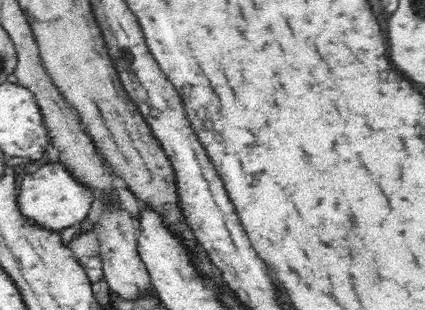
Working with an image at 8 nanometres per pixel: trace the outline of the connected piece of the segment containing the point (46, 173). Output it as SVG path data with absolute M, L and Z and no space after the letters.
M44 160L44 164L34 173L23 174L17 188L18 209L28 223L42 229L60 232L87 217L94 195L90 189L78 183L72 173L58 161L51 164Z

